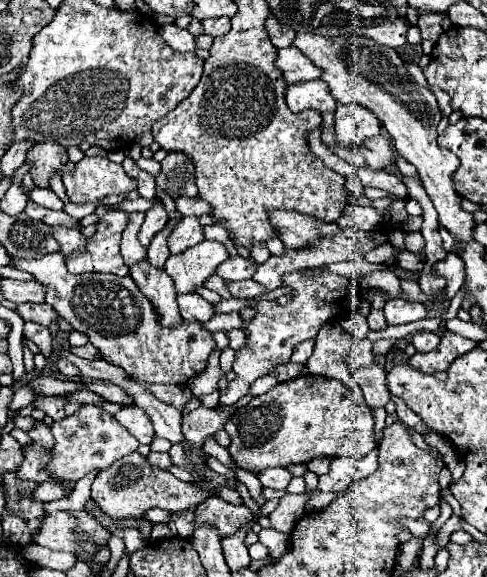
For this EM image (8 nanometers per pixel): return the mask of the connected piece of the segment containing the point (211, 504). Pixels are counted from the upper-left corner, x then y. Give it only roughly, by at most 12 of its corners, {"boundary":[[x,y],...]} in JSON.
{"boundary":[[209,497],[195,511],[197,525],[217,525],[221,537],[253,519],[245,505]]}

